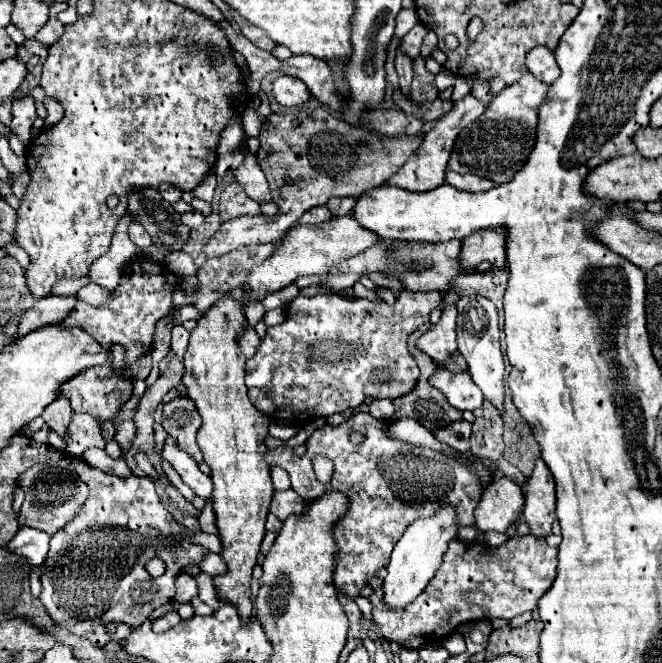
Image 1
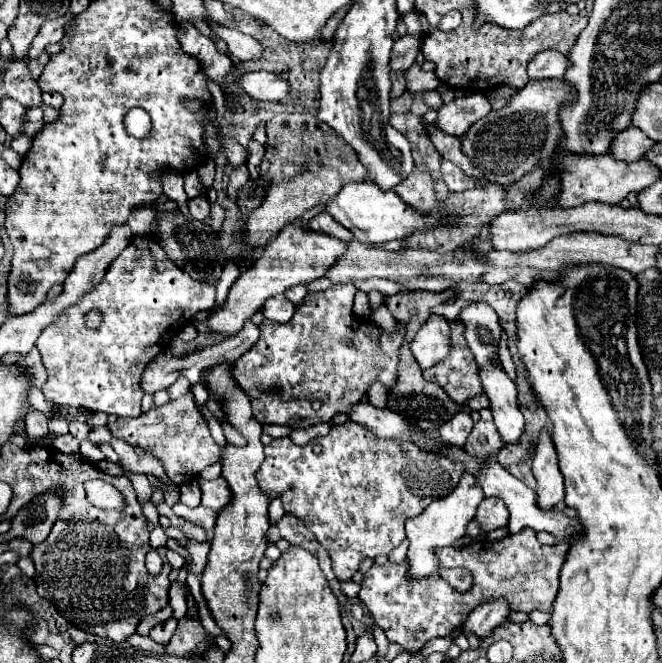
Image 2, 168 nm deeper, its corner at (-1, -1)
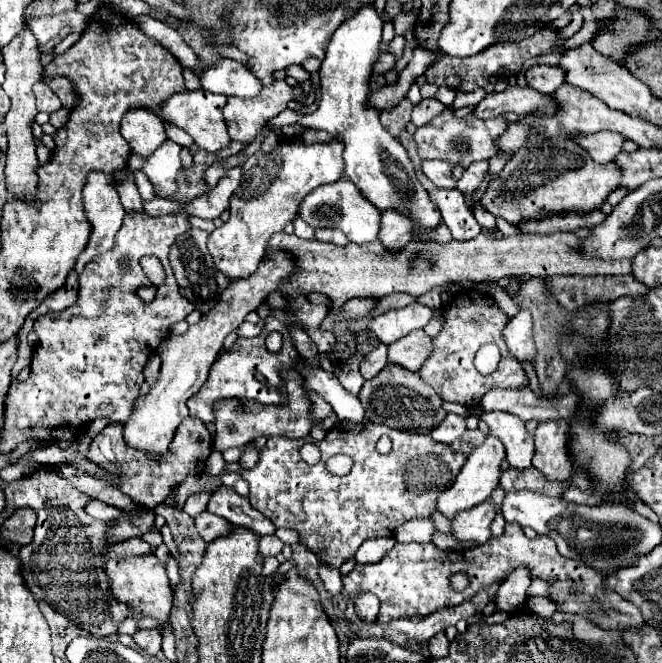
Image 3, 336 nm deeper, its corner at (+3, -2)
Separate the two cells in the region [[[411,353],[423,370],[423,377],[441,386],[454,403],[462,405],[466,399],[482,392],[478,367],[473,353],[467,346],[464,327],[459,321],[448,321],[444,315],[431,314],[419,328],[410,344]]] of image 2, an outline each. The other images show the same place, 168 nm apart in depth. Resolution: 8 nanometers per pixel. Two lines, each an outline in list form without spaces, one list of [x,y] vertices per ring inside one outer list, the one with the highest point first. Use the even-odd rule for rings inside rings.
[[[431,314],[410,344],[411,353],[421,370],[433,368],[445,359],[451,348],[450,321],[441,314]]]
[[[450,321],[451,348],[445,359],[433,368],[423,370],[423,377],[441,386],[454,403],[462,405],[466,399],[482,392],[478,367],[467,346],[464,327],[459,321]]]

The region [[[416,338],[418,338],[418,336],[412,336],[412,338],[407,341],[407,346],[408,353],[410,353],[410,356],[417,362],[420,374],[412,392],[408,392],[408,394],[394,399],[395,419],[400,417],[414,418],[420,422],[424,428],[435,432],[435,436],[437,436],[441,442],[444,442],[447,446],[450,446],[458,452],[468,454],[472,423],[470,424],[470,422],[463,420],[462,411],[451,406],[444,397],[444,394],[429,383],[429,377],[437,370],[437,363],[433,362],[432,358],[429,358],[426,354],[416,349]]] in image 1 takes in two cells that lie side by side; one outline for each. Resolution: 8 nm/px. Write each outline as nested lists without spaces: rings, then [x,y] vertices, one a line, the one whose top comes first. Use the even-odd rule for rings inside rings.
[[[412,336],[407,346],[408,353],[417,362],[420,374],[412,392],[394,399],[395,419],[414,418],[424,428],[435,432],[440,427],[448,427],[448,424],[462,419],[463,413],[451,406],[444,394],[429,383],[429,377],[437,370],[437,363],[416,349],[416,338],[418,336]]]
[[[460,419],[448,424],[448,427],[440,427],[439,430],[435,430],[435,436],[452,449],[468,454],[471,429],[472,423]]]

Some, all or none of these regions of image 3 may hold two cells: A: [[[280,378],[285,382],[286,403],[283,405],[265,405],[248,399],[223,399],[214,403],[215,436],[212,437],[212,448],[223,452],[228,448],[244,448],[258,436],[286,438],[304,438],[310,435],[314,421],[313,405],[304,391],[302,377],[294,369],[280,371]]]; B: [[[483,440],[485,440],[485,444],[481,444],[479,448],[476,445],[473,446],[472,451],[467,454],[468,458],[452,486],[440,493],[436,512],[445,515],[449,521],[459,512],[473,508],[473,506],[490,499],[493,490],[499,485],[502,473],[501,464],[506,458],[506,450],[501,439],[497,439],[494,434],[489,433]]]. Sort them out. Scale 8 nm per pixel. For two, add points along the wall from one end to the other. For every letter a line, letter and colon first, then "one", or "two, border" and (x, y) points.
A: one
B: one

